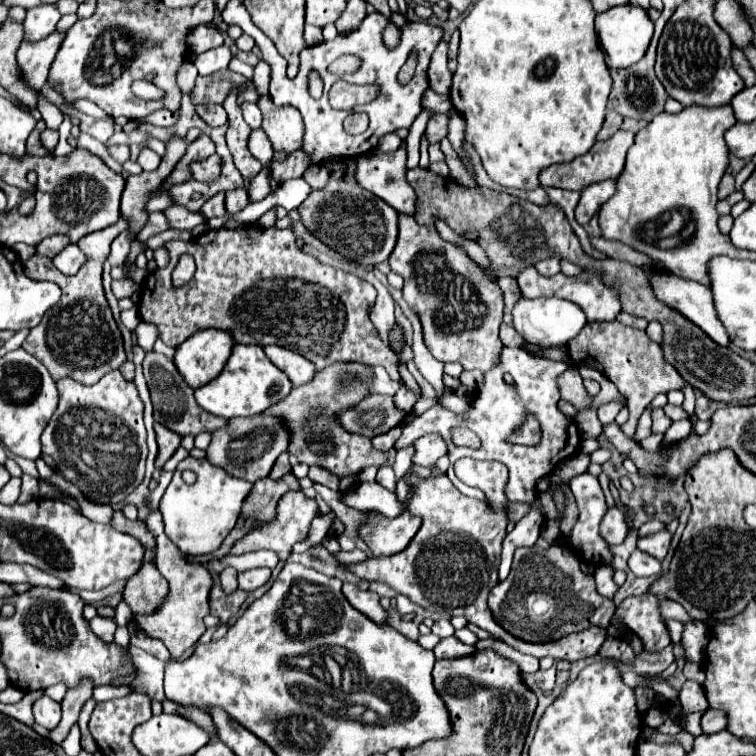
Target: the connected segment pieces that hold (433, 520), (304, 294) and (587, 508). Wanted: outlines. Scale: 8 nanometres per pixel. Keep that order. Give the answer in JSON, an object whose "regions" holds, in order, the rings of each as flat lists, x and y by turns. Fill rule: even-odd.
{"regions":[[[460,458,456,464,454,464,454,470,456,470,456,476,462,476,462,480,468,480,468,486,476,486,480,488,487,498,485,500,472,500,464,494,460,494,456,490,456,486,444,478,444,476,438,476,438,478,420,478,416,476,412,470,408,470,404,474,404,480,410,488,410,496,408,496,408,510,412,514,418,514,422,516,422,526,418,530,418,534,412,538,412,542,398,554,392,554,392,556,380,556,380,558,368,558,364,562,358,562,358,564,346,564,344,568,352,574,356,574,360,580,382,580,386,584,390,584,396,592,408,596,412,602,416,602,418,606,430,610,430,612,444,612,446,616,450,616,450,610,462,610,462,614,472,622,476,624,478,628,484,628,488,630,490,634,494,634,496,638,500,638,502,642,506,642,508,646,516,648,518,652,522,654,530,654,530,656,536,656,536,658,544,658,544,656,550,656,554,660,570,660,570,662,576,662,576,660,582,660,582,658,588,658,588,656,594,656,598,654,604,638,606,638,606,630,602,628,586,628,584,632,578,632,578,634,568,634,556,642,548,642,548,644,528,644,524,640,516,640,514,636,508,636,508,632,504,632,504,628,500,628,494,620,492,620,492,614,488,612,488,604,486,604,486,598,488,598,488,592,492,590,492,586,498,584,498,564,500,564,500,548,502,548,502,540,506,536,506,524,508,524,508,518,504,518,504,504,508,502,508,498,505,494,505,486,508,481,508,469,504,464,500,462,478,462,474,458]],[[248,224,238,230,208,230,188,242,172,240,166,244,166,248,170,250,170,264,146,276,146,280,142,282,142,294,138,304,142,320,158,326,160,338,166,346,176,348,198,330,218,328,230,332,238,344,278,344,300,352,304,358,312,360,318,370,334,362,362,362,370,366,380,364,388,370,392,380,400,380,398,358,382,342,368,316,368,306,372,306,376,300,374,286,350,272,322,264,312,254,300,252,294,244,292,230,282,230,274,226,260,228,258,224],[182,254,194,256,196,272,188,284,174,290,170,276]],[[580,474,572,478,570,484,576,496,580,516,574,530,570,532,570,536,564,538,564,542,574,552,586,554,586,562,590,564,610,564,612,552,598,532,598,526,608,510,600,482,592,474]]]}

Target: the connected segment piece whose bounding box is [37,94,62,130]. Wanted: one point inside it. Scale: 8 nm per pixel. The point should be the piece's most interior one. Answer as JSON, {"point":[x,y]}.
{"point":[52,116]}

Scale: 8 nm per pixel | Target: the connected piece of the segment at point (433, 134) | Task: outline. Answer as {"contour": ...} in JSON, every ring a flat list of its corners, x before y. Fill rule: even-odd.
{"contour":[[444,112,444,114,434,114,428,122,428,128,426,128,426,136,428,136,428,142,440,142,446,132,448,132,448,120,450,120,450,114]]}

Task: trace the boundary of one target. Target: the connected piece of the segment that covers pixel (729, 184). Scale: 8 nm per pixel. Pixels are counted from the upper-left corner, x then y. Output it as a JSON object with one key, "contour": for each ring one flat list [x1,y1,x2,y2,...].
{"contour":[[726,174,726,176,722,178,722,182,720,182,718,198,720,198,720,200,724,200,724,198,728,198,732,192,734,192,734,178,732,178,730,174]]}

